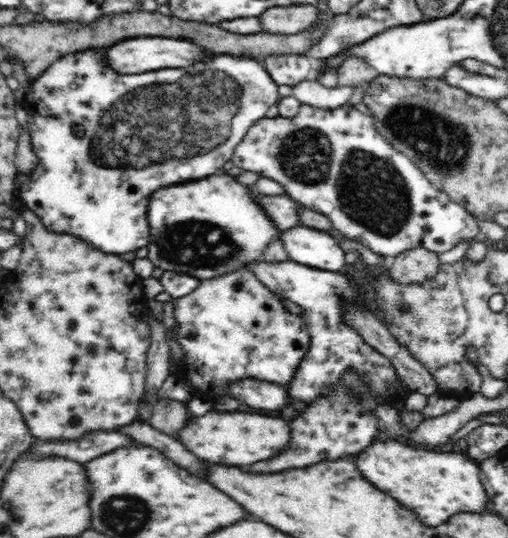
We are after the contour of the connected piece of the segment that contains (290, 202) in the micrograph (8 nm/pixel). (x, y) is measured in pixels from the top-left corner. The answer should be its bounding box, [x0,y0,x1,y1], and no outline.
[257,195,300,230]

